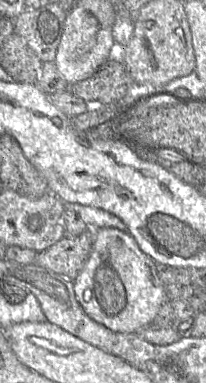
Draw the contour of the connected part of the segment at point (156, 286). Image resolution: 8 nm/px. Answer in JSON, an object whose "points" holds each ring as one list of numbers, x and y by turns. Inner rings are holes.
{"points":[[115,228,94,230,91,254,73,281,75,296,94,321,119,333,137,333,153,323,166,300,156,262,139,247,134,237]]}

